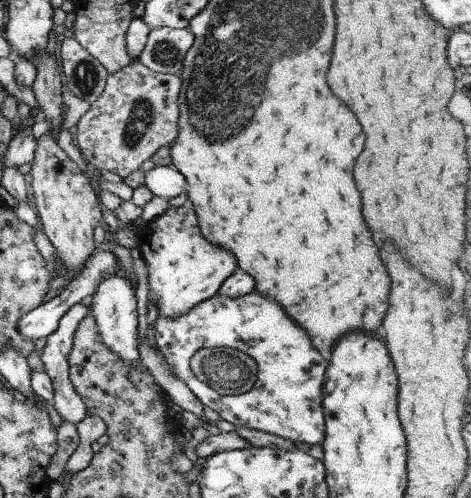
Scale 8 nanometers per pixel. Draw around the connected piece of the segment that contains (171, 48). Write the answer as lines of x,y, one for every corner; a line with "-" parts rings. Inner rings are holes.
167,26
152,29
137,61
154,72
179,74
185,54
193,45
195,36
188,28

